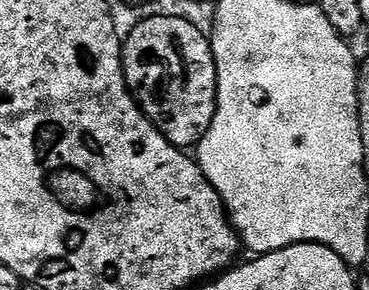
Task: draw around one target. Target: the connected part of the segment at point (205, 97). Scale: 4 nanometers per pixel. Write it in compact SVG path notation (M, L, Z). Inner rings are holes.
M144 16L128 38L123 39L122 57L124 79L129 90L134 92L144 115L164 133L170 144L181 148L199 146L216 111L216 61L212 55L211 41L186 20L169 16Z

